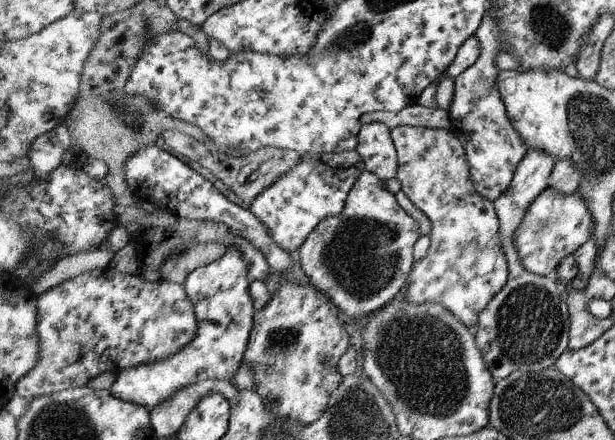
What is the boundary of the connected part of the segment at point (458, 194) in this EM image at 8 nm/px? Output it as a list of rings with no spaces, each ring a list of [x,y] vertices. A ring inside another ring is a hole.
[[[402,125],[391,130],[398,156],[398,174],[404,194],[430,219],[430,248],[428,254],[415,262],[412,278],[408,278],[406,298],[408,304],[438,303],[451,310],[469,329],[479,325],[480,314],[507,284],[510,273],[507,256],[502,246],[501,226],[495,203],[482,198],[472,184],[471,165],[462,140],[448,128]]]

